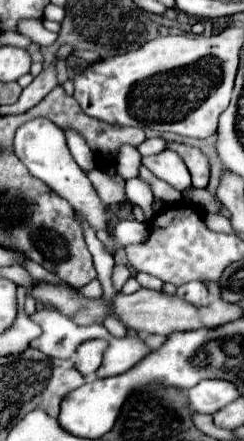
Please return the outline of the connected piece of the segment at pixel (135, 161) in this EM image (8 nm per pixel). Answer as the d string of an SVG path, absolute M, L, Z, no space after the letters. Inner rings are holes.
M130 145L122 147L122 151L120 151L118 159L116 159L116 171L124 179L132 179L138 173L140 165L142 165L142 157L138 155L138 149L130 147Z

